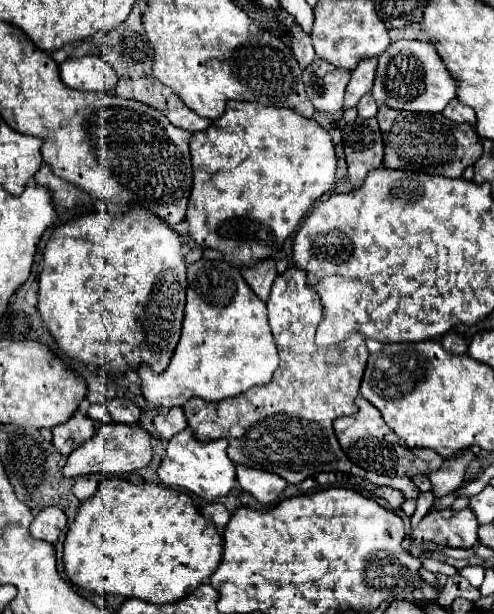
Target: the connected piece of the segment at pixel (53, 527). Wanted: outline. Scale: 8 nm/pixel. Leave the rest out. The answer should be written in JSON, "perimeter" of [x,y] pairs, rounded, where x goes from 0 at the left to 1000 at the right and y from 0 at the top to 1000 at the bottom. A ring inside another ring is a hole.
{"perimeter":[[[93,826],[73,839],[73,845],[61,858],[61,868],[69,878],[113,884],[130,858],[134,858],[130,832],[117,826]]]}

